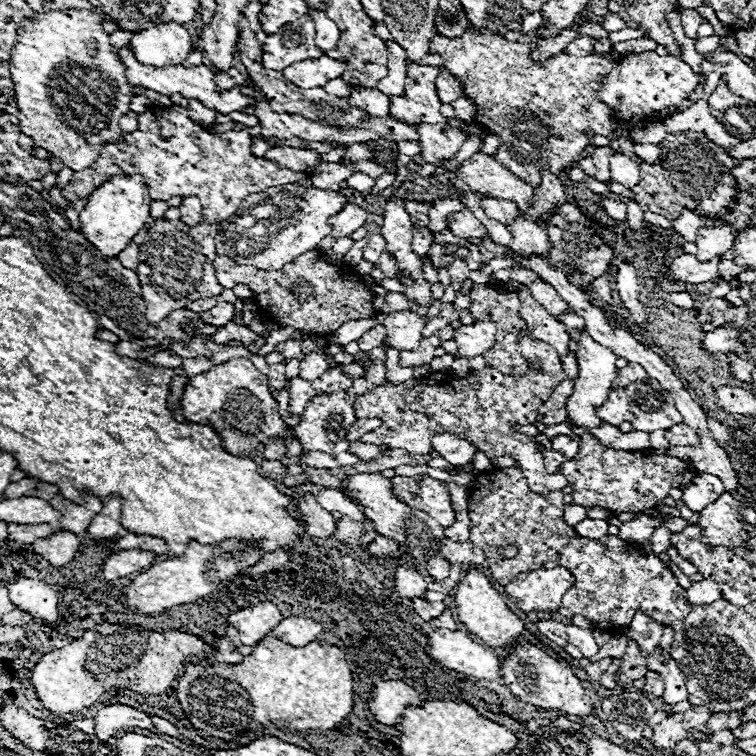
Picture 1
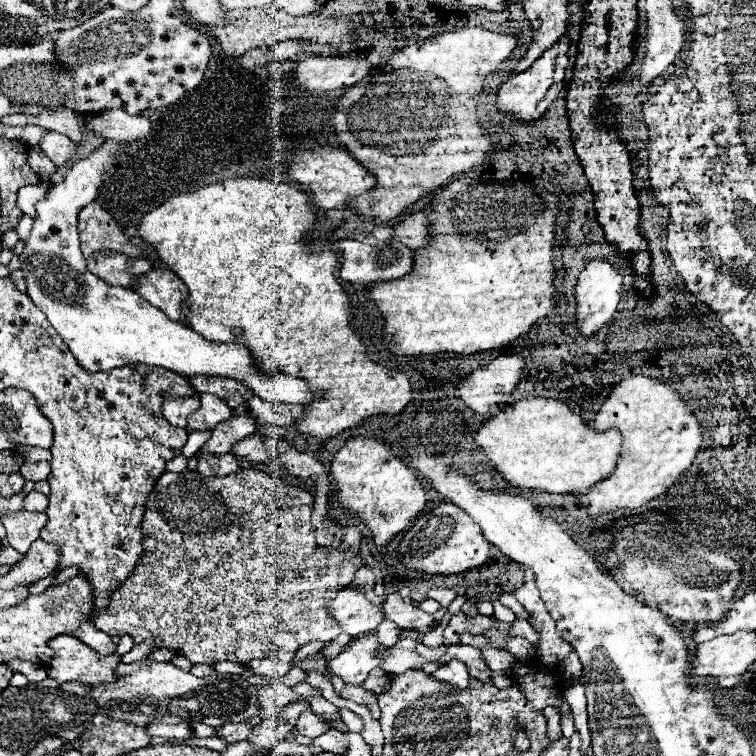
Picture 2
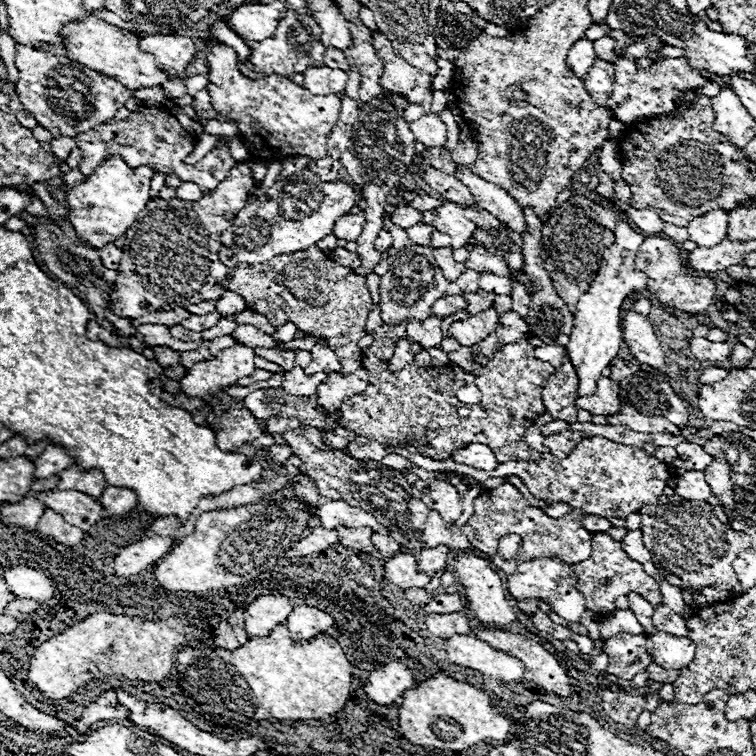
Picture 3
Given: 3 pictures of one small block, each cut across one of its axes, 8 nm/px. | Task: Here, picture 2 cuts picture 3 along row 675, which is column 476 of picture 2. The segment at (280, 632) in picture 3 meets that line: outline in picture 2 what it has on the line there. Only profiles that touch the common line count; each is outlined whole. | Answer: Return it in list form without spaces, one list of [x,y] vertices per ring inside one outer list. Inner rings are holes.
[[[458,178],[436,192],[434,202],[430,204],[434,210],[432,242],[426,248],[414,252],[412,272],[400,280],[372,284],[368,288],[368,298],[380,306],[386,322],[384,340],[390,352],[398,356],[438,352],[476,354],[492,348],[504,348],[520,334],[528,332],[540,318],[546,318],[556,310],[556,270],[552,264],[556,220],[550,220],[550,216],[538,216],[530,228],[522,228],[522,232],[510,232],[506,240],[470,240],[470,236],[462,236],[462,232],[458,232],[462,204],[458,204],[458,200],[450,200],[450,196],[458,196],[462,188],[470,188],[470,178]]]

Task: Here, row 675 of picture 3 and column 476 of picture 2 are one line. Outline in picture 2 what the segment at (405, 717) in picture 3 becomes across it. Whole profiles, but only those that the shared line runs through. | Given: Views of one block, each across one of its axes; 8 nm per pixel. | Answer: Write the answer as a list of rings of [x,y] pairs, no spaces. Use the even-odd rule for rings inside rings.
[[[524,398],[486,420],[476,434],[476,444],[486,452],[488,462],[504,476],[504,480],[510,482],[510,486],[540,488],[544,492],[560,494],[582,494],[588,492],[590,486],[606,480],[610,472],[614,472],[618,452],[622,450],[622,434],[618,434],[616,428],[594,432],[594,428],[590,428],[590,424],[582,420],[580,414],[572,412],[560,400]]]

